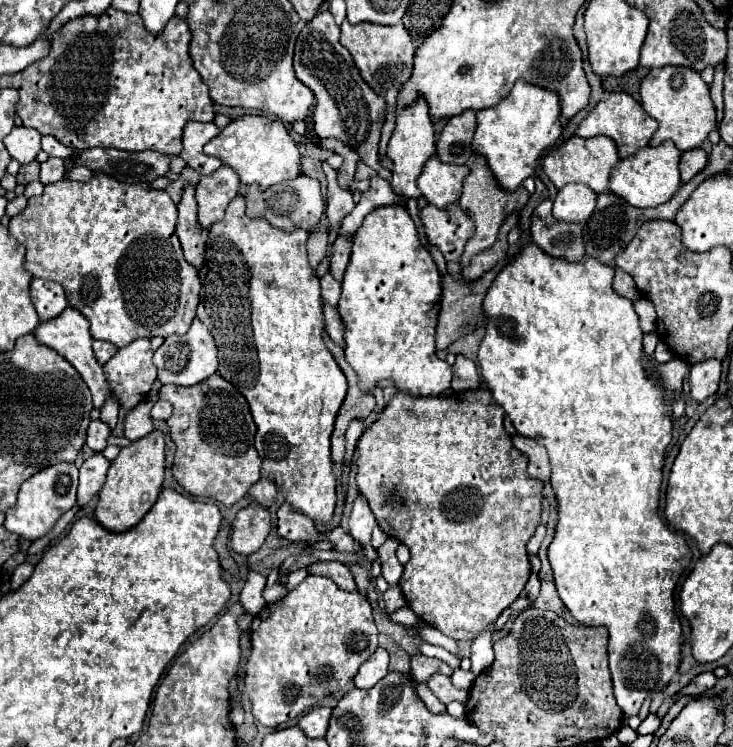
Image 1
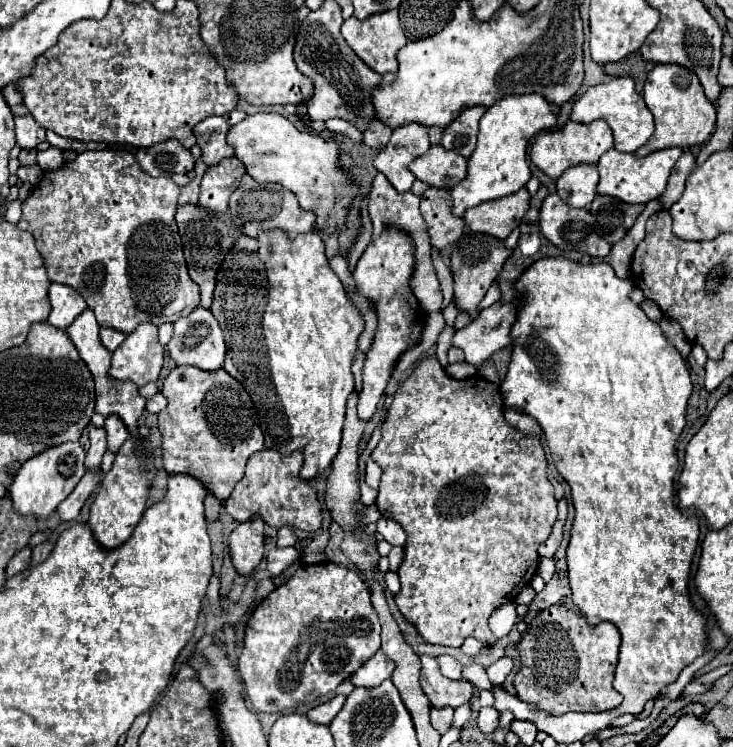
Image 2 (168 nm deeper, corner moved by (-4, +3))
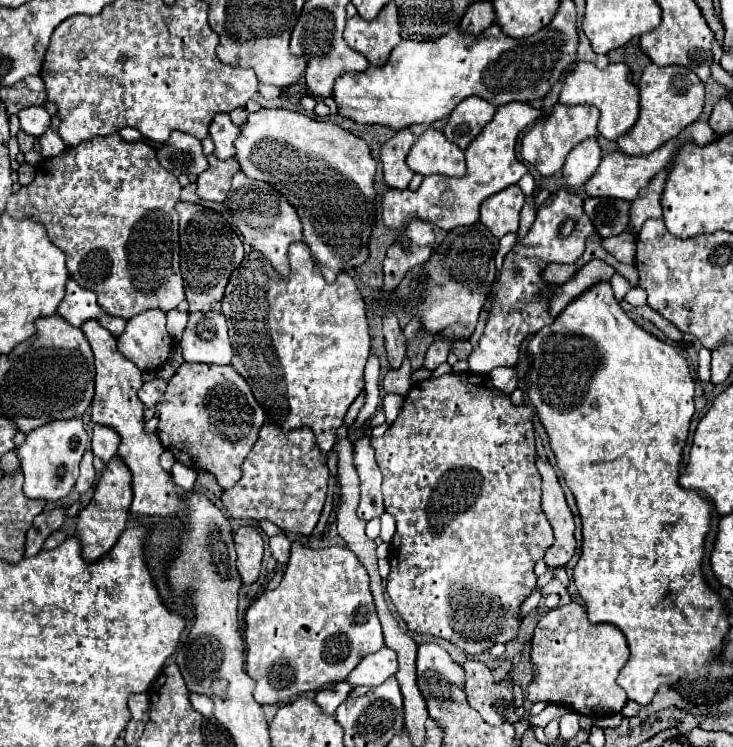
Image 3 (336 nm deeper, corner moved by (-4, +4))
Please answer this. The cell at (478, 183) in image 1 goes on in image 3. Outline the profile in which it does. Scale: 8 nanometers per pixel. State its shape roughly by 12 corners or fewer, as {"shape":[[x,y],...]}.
{"shape":[[517,184],[481,204],[481,222],[497,238],[517,232],[525,194]]}

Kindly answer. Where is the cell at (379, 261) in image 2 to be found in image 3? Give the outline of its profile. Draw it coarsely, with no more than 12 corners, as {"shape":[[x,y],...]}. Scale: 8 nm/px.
{"shape":[[369,436],[355,442],[353,464],[361,480],[357,516],[381,516],[381,470]]}

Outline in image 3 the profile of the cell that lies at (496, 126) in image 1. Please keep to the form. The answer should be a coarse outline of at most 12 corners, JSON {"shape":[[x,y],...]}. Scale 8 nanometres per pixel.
{"shape":[[499,106],[467,146],[463,178],[427,176],[387,190],[383,222],[471,226],[491,194],[527,174],[519,132],[543,112]]}

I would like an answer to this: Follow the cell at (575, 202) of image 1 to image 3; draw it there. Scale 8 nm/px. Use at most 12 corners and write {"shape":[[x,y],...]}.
{"shape":[[595,138],[567,156],[563,178],[571,188],[587,182],[601,162]]}

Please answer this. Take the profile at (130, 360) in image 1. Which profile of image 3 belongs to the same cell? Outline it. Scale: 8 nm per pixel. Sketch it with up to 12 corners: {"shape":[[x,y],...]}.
{"shape":[[165,312],[129,318],[117,348],[143,372],[173,348]]}

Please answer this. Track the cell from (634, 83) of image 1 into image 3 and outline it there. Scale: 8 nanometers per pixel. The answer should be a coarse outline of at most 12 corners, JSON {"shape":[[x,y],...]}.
{"shape":[[639,38],[611,50],[609,62],[625,62],[633,84],[639,84],[643,68],[651,60],[639,48]]}

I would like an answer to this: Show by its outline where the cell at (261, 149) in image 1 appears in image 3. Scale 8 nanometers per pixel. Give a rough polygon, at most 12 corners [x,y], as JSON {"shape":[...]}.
{"shape":[[289,108],[249,114],[235,158],[299,212],[333,282],[369,258],[367,142]]}

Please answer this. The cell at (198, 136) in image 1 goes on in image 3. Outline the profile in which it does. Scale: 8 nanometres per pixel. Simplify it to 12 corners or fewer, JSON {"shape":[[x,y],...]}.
{"shape":[[229,114],[211,122],[215,156],[227,160],[235,156],[235,138],[241,130]]}

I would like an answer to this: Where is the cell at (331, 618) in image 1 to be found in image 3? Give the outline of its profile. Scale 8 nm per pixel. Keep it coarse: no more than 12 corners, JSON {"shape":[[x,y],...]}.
{"shape":[[293,544],[247,610],[259,704],[345,680],[385,644],[349,548]]}

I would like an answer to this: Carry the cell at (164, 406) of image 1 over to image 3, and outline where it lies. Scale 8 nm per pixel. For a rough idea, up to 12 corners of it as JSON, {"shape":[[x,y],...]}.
{"shape":[[161,378],[141,386],[139,398],[145,406],[155,408],[167,382]]}

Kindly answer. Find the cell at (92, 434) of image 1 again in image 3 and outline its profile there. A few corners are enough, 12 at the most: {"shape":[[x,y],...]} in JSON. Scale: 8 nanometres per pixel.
{"shape":[[85,452],[77,492],[87,492],[95,482],[93,452]]}

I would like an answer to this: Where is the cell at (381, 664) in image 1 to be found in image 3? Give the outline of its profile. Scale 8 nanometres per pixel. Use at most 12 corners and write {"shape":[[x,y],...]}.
{"shape":[[383,646],[355,666],[351,686],[379,686],[397,672],[397,654]]}

